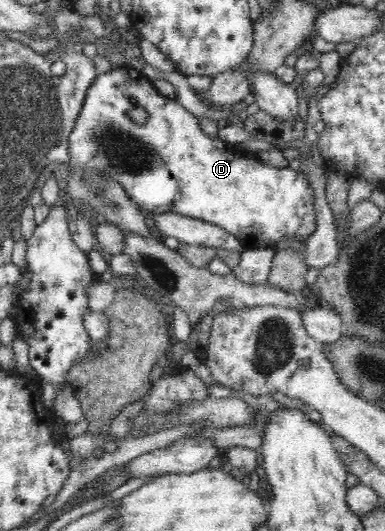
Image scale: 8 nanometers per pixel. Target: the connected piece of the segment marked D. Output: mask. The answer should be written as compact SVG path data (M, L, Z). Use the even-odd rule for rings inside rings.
M130 66L121 67L117 70L111 70L96 76L87 96L85 96L85 102L83 104L83 110L81 110L80 118L77 120L76 130L69 136L69 153L71 153L71 160L69 160L68 166L83 165L83 167L99 167L103 175L107 175L109 179L117 179L131 199L139 205L146 213L159 214L161 212L171 212L183 216L197 217L198 219L209 221L211 224L216 224L225 229L235 236L235 238L242 244L245 249L253 248L274 248L277 242L281 240L289 240L289 242L307 242L309 236L317 230L317 211L315 211L315 193L313 193L313 187L307 182L305 175L299 170L292 170L290 167L277 168L277 166L271 166L261 161L256 155L236 148L235 146L229 146L225 141L217 137L215 140L205 135L205 132L200 128L200 120L197 116L193 116L187 108L184 108L177 99L169 99L164 95L161 95L157 91L153 83L137 69ZM133 108L145 108L149 114L149 119L145 124L137 125L133 122L130 116L130 112Z

